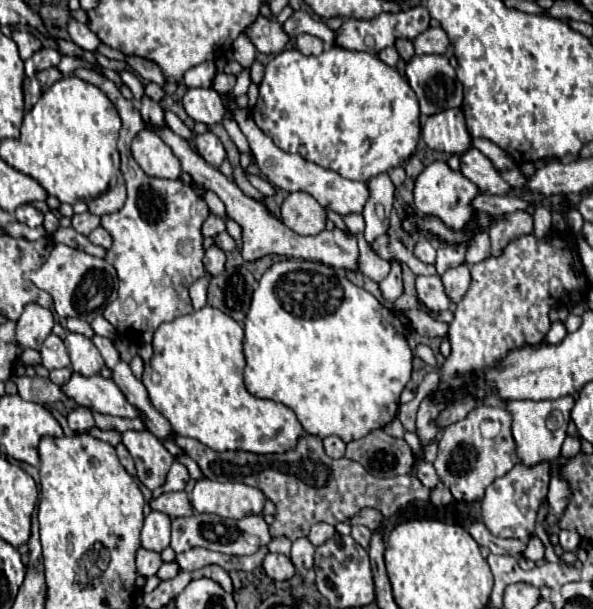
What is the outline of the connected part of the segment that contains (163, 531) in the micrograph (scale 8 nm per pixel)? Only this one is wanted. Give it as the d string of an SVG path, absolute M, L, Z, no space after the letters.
M150 512L142 528L142 548L162 552L170 544L170 518L160 512Z

